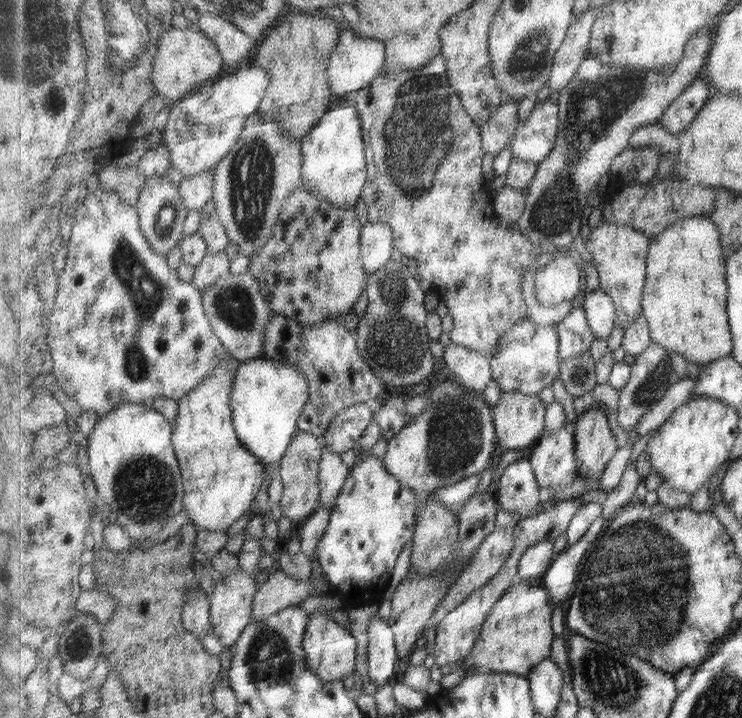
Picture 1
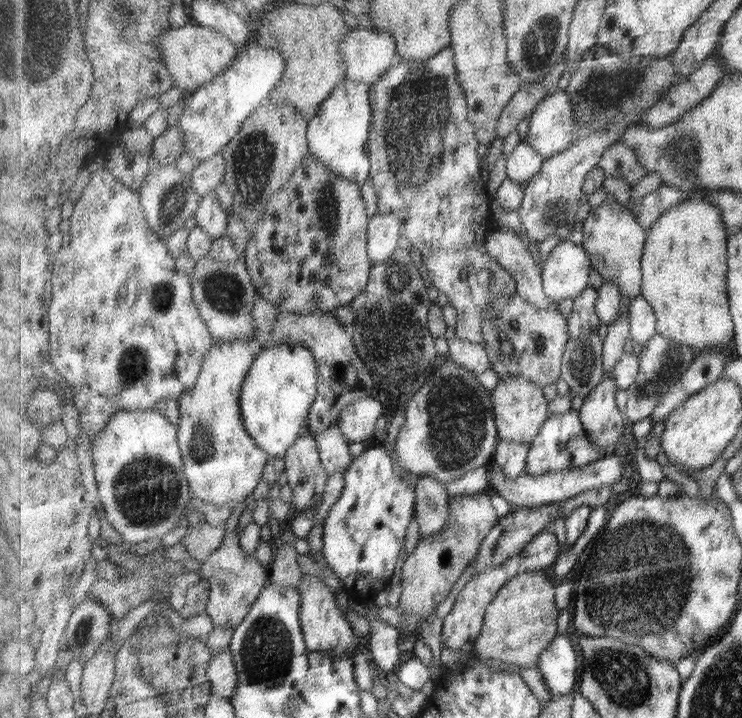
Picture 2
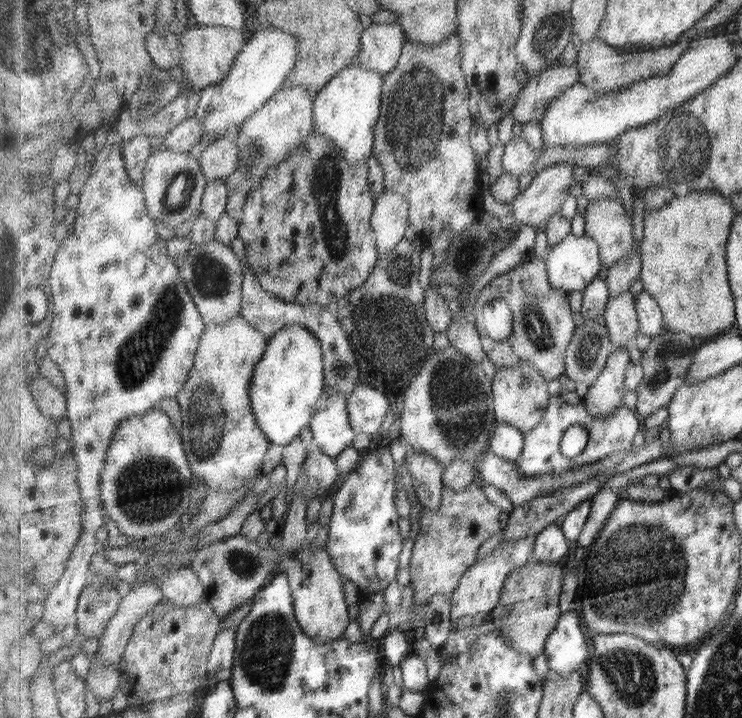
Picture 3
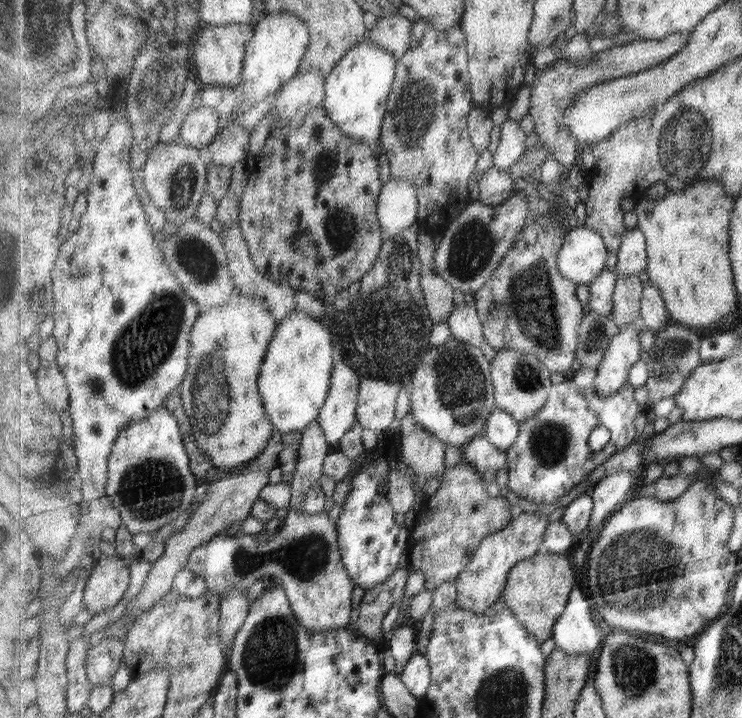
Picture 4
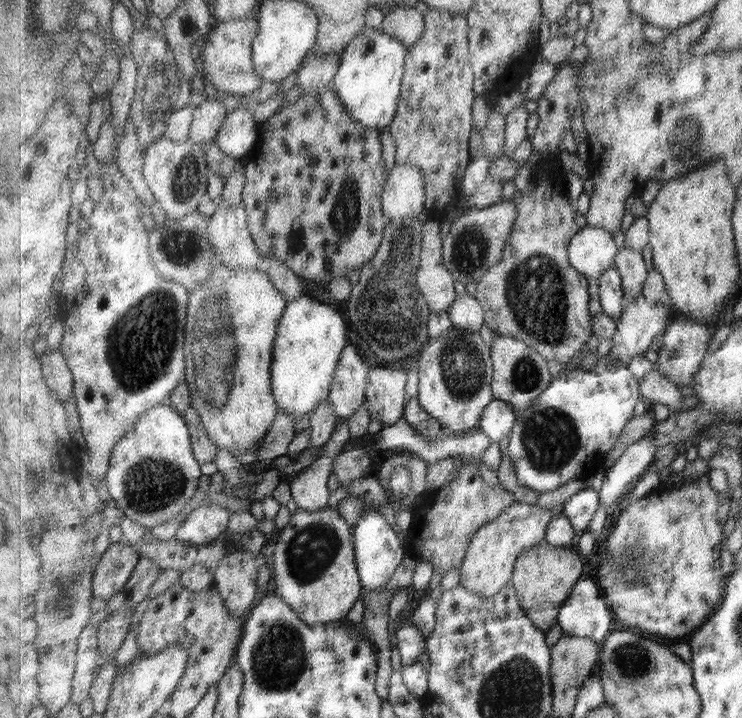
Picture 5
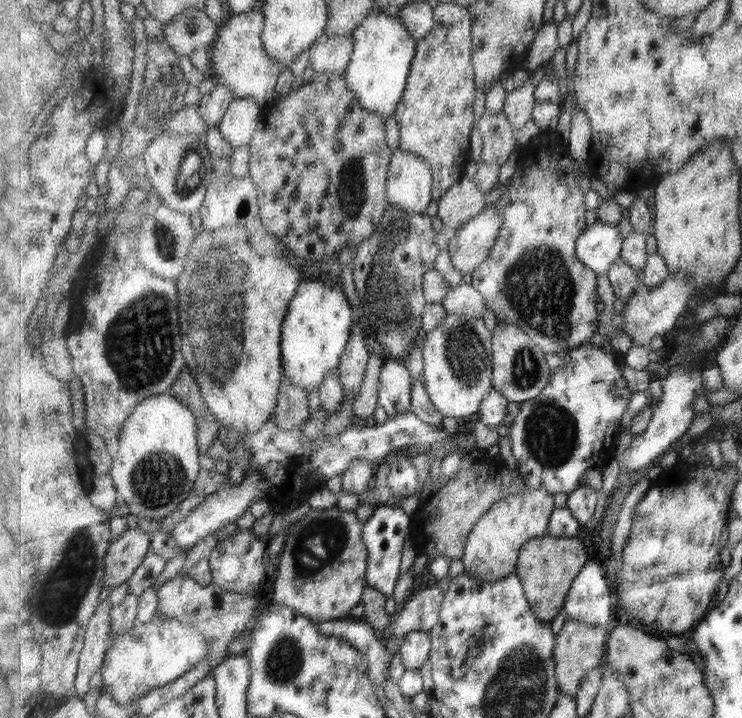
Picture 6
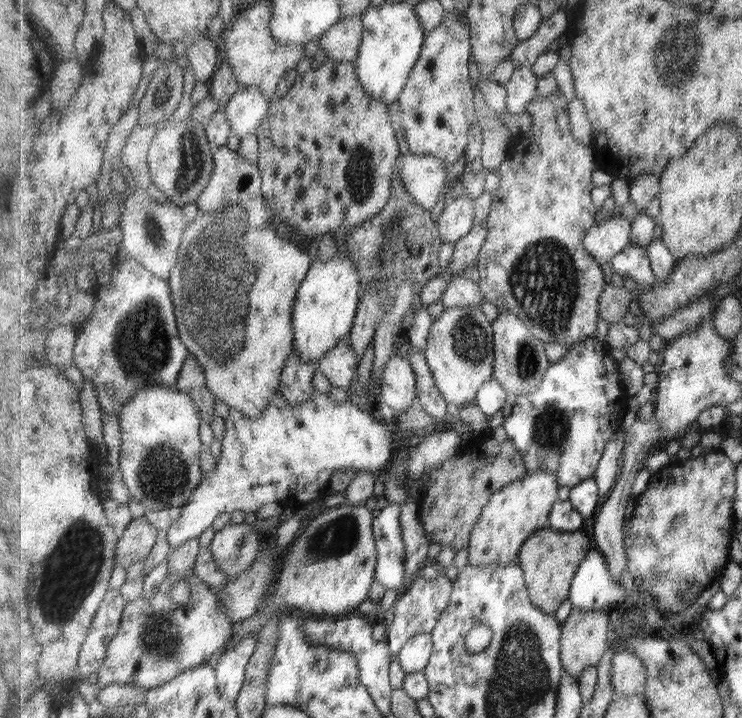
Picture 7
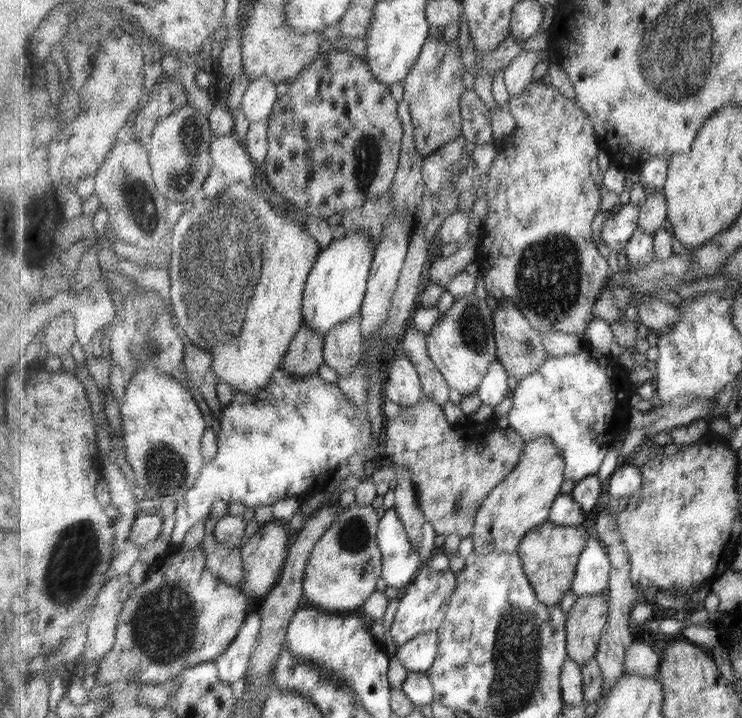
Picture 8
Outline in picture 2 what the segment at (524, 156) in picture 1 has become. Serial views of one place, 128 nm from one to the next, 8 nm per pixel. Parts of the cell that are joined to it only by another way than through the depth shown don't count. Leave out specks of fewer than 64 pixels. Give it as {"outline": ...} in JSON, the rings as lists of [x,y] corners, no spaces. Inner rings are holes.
{"outline":[[[566,90],[547,95],[529,119],[529,132],[524,142],[546,159],[563,152],[578,137],[574,106]]]}

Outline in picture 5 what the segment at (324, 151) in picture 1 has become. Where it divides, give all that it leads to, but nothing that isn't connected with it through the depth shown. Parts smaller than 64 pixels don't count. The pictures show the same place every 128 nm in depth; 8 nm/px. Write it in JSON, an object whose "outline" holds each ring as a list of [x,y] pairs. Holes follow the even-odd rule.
{"outline":[[[366,26],[342,54],[340,70],[332,80],[341,102],[350,115],[364,124],[365,128],[381,131],[387,129],[396,117],[399,106],[409,48],[400,40],[389,36],[381,26],[378,29]]]}

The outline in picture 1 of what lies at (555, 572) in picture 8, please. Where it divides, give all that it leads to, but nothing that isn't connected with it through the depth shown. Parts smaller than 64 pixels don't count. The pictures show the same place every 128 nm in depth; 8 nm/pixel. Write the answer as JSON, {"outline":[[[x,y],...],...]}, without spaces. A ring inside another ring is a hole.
{"outline":[[[524,581],[502,596],[485,621],[480,639],[461,666],[465,670],[476,668],[487,673],[528,674],[543,660],[552,656],[554,643],[551,614],[554,604],[540,581]]]}

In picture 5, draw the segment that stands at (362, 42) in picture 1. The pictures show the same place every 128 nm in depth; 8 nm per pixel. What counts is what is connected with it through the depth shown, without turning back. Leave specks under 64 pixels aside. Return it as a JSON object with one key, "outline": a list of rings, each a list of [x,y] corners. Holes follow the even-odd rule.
{"outline":[[[414,7],[397,8],[385,15],[381,27],[389,36],[400,40],[410,49],[425,32],[425,17]]]}

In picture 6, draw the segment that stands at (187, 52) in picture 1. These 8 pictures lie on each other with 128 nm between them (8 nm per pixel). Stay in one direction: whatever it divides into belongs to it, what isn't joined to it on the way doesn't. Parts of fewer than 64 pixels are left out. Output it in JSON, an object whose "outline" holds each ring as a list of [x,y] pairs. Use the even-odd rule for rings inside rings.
{"outline":[[[262,9],[243,14],[230,13],[221,23],[217,38],[211,44],[211,61],[213,76],[221,84],[228,86],[236,98],[251,98],[268,108],[277,101],[276,86],[285,65],[267,55],[262,39],[264,28],[265,15]]]}

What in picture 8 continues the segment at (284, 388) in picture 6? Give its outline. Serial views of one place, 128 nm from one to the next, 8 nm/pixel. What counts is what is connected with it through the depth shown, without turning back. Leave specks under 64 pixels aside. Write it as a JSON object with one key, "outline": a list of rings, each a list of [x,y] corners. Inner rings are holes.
{"outline":[[[305,322],[289,347],[282,368],[297,378],[305,378],[317,373],[323,364],[323,334],[316,334],[312,326]]]}

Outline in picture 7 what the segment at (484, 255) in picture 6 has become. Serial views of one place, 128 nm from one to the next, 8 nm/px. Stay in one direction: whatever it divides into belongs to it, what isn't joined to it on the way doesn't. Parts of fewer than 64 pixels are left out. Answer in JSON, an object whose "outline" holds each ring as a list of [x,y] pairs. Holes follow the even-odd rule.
{"outline":[[[488,223],[475,225],[467,236],[455,243],[449,264],[443,270],[451,270],[453,276],[460,276],[462,270],[475,266],[480,258],[480,252],[488,240]]]}

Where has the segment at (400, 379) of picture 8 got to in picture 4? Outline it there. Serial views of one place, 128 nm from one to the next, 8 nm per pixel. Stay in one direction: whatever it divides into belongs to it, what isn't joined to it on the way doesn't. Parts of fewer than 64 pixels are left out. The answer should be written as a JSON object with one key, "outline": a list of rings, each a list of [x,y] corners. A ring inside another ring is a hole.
{"outline":[[[363,378],[357,406],[357,421],[363,429],[377,432],[396,425],[397,406],[401,384],[379,378]]]}

